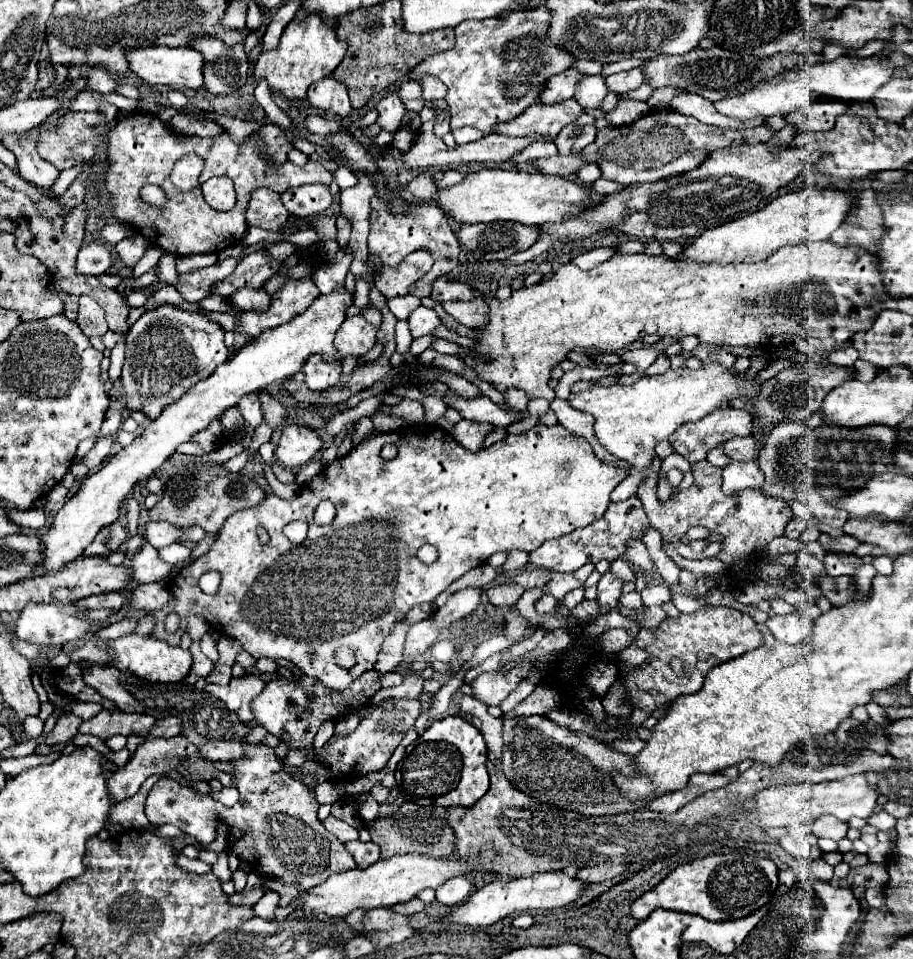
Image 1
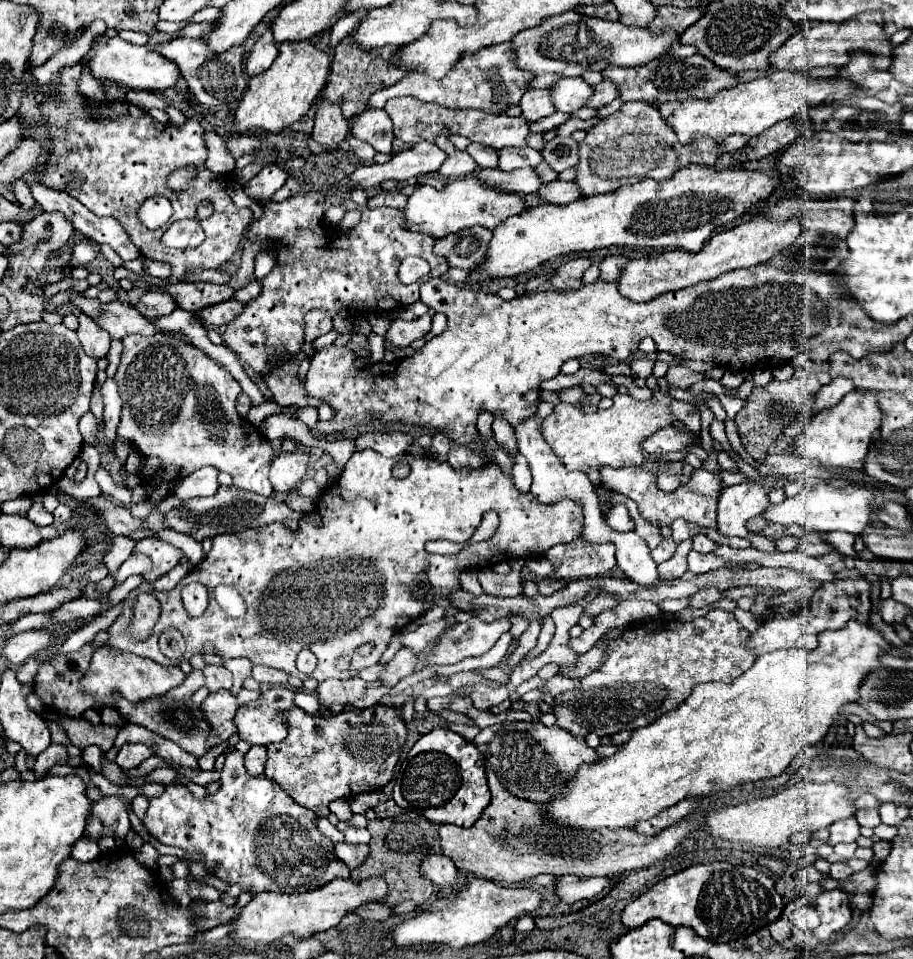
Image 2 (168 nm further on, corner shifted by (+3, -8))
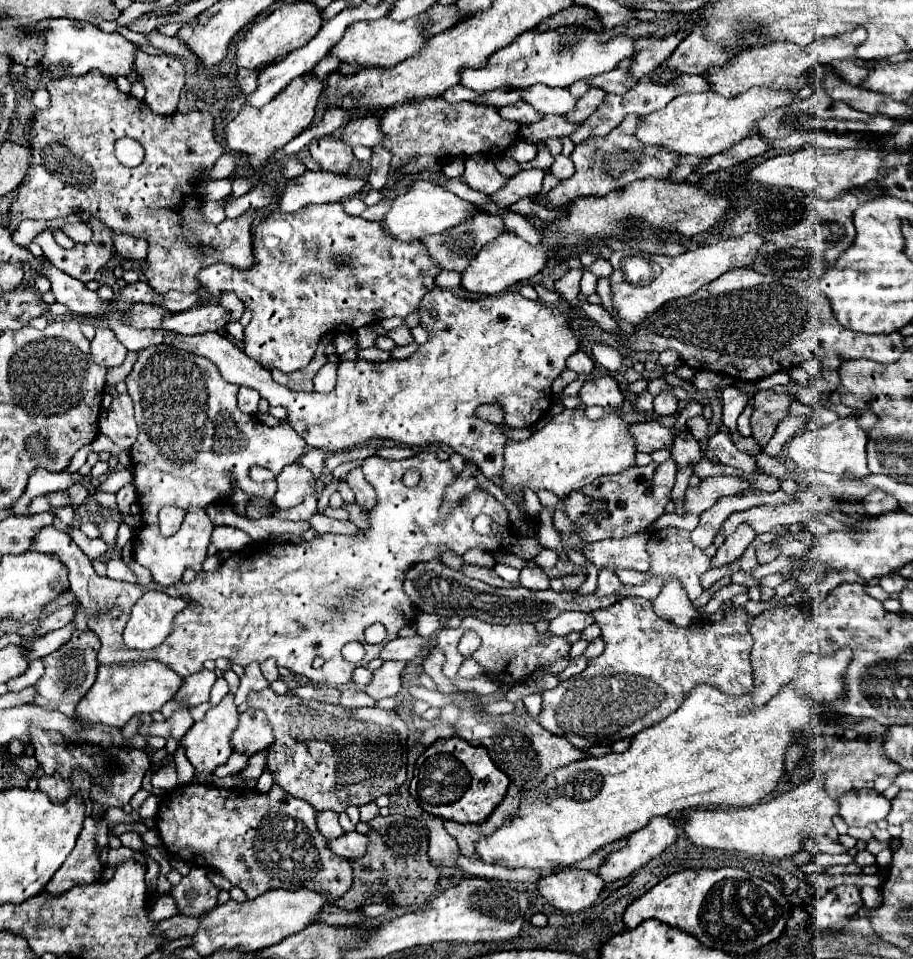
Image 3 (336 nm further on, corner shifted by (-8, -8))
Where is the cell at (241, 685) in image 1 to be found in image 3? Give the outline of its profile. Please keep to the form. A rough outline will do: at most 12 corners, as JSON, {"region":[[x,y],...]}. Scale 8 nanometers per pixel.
{"region":[[233,694],[181,738],[197,772],[231,756],[237,728]]}

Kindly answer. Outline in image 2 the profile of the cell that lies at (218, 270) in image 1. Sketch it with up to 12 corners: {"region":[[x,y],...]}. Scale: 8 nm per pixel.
{"region":[[146,292],[134,308],[146,318],[160,318],[176,308],[162,292]]}

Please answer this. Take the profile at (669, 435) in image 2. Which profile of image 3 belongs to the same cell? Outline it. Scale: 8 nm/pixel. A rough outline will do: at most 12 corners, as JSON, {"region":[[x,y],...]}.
{"region":[[657,420],[631,426],[637,450],[669,448],[673,428]]}

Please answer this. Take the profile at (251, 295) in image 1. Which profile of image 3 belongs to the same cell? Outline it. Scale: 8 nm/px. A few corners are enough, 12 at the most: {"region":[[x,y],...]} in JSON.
{"region":[[219,304],[171,314],[161,324],[177,334],[217,332],[229,322]]}

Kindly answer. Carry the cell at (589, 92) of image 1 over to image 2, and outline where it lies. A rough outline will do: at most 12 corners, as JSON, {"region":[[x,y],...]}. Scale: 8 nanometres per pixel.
{"region":[[560,78],[550,86],[558,112],[576,112],[592,86],[582,78]]}

